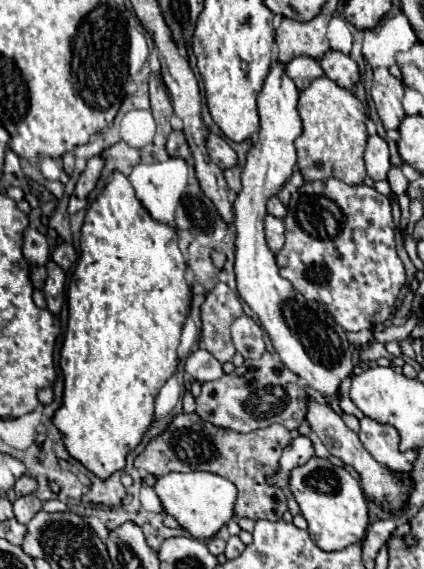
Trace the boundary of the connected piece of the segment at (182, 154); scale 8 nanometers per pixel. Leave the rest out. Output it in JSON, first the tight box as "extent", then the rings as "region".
{"extent":[166,130,190,160],"region":[[[174,130],[170,136],[168,136],[168,144],[166,144],[166,150],[168,150],[168,156],[176,156],[176,158],[182,158],[182,160],[190,160],[190,148],[188,148],[188,142],[184,138],[182,132]]]}

